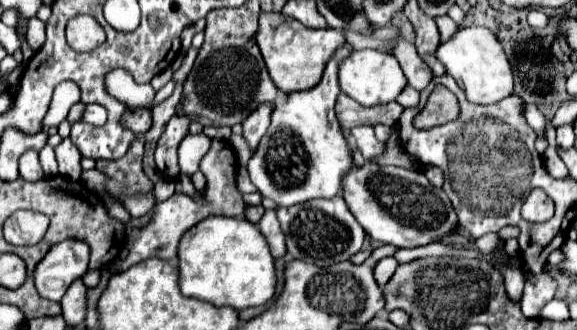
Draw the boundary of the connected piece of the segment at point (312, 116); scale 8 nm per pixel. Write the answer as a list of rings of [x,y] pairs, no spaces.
[[[340,49],[326,63],[320,83],[308,91],[292,91],[286,103],[272,105],[272,125],[262,137],[260,147],[248,163],[250,179],[258,191],[280,207],[290,207],[316,197],[338,195],[342,175],[352,167],[352,155],[334,115],[334,103],[340,93],[338,87],[338,61],[350,49]]]

